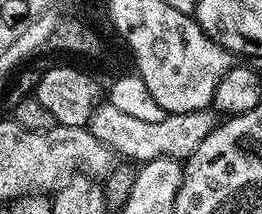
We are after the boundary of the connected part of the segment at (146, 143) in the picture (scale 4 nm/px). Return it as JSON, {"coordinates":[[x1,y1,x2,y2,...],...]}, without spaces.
{"coordinates":[[105,100,94,109,89,117,87,129,108,150,113,151,118,159,130,158,136,164,144,164,160,158,184,160,202,143,210,131,216,129,216,115,208,109,189,109,183,114,166,114,159,120,135,120,131,116,123,116,121,112]]}

